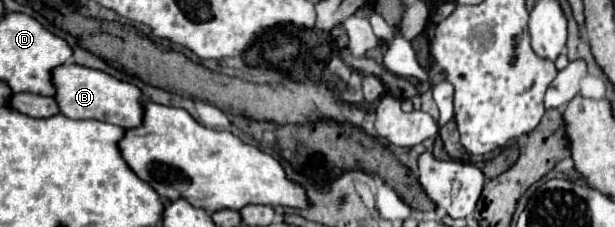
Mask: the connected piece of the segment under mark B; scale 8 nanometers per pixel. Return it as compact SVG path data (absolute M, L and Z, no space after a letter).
M65 63L53 71L53 85L57 87L55 101L59 103L61 113L69 119L97 119L125 129L135 129L143 123L145 97L133 83L119 81L103 71L87 69L77 63Z

